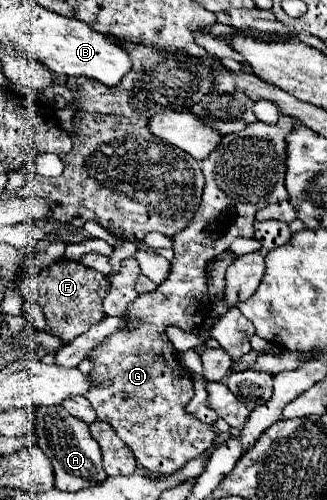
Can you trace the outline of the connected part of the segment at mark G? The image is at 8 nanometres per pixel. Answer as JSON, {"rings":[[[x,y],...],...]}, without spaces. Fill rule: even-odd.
{"rings":[[[280,116],[280,120],[272,126],[264,122],[254,122],[246,126],[240,132],[222,136],[218,148],[202,162],[204,170],[204,194],[198,212],[194,214],[192,224],[182,230],[182,234],[176,234],[174,240],[174,258],[168,280],[158,286],[150,294],[140,294],[128,308],[128,328],[112,334],[112,338],[98,346],[94,354],[90,356],[94,360],[94,368],[90,374],[94,378],[102,378],[102,386],[90,390],[86,396],[92,404],[92,408],[98,414],[98,420],[108,422],[116,434],[130,446],[140,466],[144,466],[150,474],[168,476],[174,470],[182,468],[190,458],[196,458],[204,450],[216,444],[216,432],[212,424],[206,424],[198,420],[194,414],[186,412],[188,402],[194,396],[192,388],[192,374],[180,366],[178,352],[174,346],[166,340],[164,328],[174,324],[182,330],[194,330],[196,326],[202,326],[204,320],[210,316],[212,304],[208,302],[208,290],[206,290],[206,266],[210,260],[214,260],[218,254],[226,252],[230,244],[236,238],[252,238],[254,236],[254,216],[260,208],[268,204],[276,204],[282,200],[288,200],[288,190],[284,186],[284,174],[286,174],[286,136],[296,128],[296,118],[292,116]]]}

